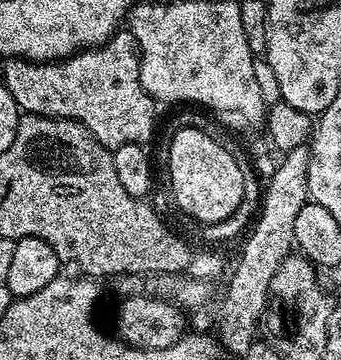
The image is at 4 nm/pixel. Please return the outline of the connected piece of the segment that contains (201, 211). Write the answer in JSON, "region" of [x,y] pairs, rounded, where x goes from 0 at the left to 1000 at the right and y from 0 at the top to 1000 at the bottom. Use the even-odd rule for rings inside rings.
{"region":[[[598,356],[531,358],[507,381],[507,394],[496,403],[496,503],[507,511],[507,547],[519,556],[519,569],[543,592],[557,592],[569,603],[569,617],[616,625],[642,608],[666,608],[689,575],[701,575],[718,558],[718,511],[713,486],[701,464],[689,456],[689,442],[630,397],[601,372]]]}

